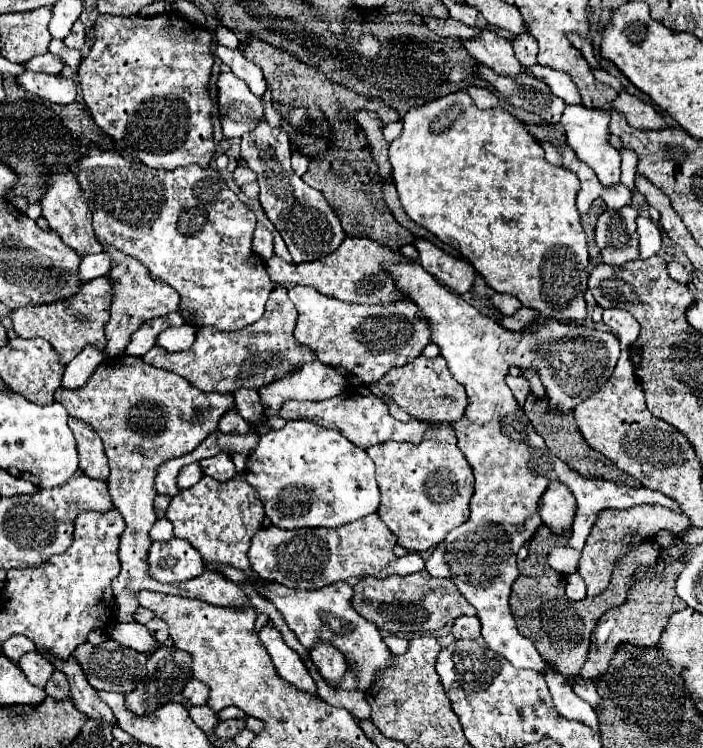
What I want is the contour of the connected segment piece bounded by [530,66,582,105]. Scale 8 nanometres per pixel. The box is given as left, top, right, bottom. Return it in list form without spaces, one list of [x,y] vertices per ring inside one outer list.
[[[532,66],[530,70],[534,76],[544,80],[554,95],[562,98],[566,104],[582,104],[578,89],[569,74],[560,70],[556,72],[554,68],[546,68],[546,66]]]

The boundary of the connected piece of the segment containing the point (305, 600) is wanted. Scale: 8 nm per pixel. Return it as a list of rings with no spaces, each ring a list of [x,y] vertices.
[[[258,578],[258,582],[264,584],[264,592],[262,596],[266,600],[270,600],[278,612],[284,616],[284,620],[288,622],[290,630],[298,636],[298,640],[306,646],[306,650],[310,650],[316,642],[332,642],[334,646],[338,646],[338,650],[344,654],[346,660],[350,660],[358,672],[358,690],[366,690],[372,686],[372,682],[376,680],[376,676],[386,670],[386,666],[390,664],[390,650],[384,644],[378,628],[368,622],[366,618],[362,618],[354,608],[352,608],[352,596],[354,590],[348,582],[334,582],[328,584],[320,590],[294,590],[294,588],[286,588],[282,584],[274,584],[270,580],[262,580]]]

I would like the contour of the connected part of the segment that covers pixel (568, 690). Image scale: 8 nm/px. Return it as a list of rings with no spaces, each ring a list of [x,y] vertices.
[[[548,670],[546,682],[548,682],[550,694],[554,698],[554,704],[564,718],[588,724],[588,726],[592,726],[594,732],[600,732],[600,722],[598,722],[594,708],[574,694],[574,690],[568,684],[568,678],[564,674],[558,674],[556,670]]]

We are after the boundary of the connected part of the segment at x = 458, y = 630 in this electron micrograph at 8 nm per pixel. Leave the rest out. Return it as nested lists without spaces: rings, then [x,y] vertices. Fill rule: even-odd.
[[[460,616],[454,626],[452,626],[452,634],[454,638],[470,638],[470,640],[476,640],[478,644],[484,644],[482,640],[482,634],[480,634],[480,622],[476,616]]]

